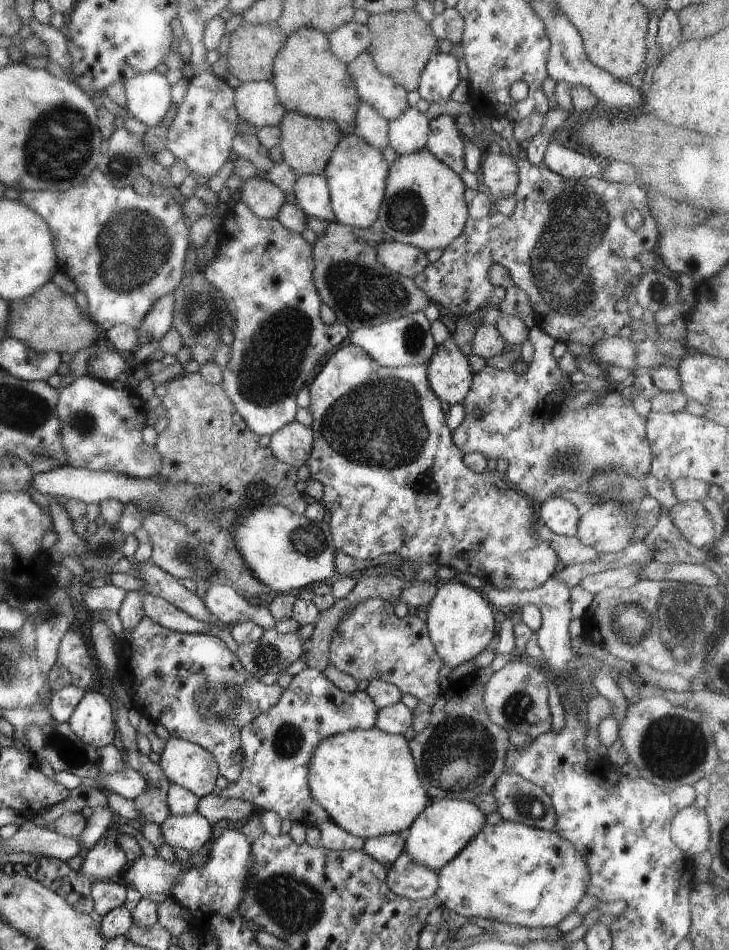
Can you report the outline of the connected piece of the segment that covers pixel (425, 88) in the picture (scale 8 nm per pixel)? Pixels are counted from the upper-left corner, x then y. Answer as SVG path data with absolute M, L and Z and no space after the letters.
M438 53L428 60L417 88L421 98L429 104L445 103L460 84L460 64L452 54Z

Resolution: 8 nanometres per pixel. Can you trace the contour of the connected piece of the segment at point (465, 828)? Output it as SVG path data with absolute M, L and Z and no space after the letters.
M456 798L432 800L404 834L404 852L418 864L439 872L482 830L484 825L486 815L470 801Z

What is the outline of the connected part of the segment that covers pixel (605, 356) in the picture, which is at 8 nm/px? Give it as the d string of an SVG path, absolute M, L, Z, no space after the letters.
M610 336L594 344L592 358L605 365L622 366L633 372L636 370L636 345L632 340L618 336Z

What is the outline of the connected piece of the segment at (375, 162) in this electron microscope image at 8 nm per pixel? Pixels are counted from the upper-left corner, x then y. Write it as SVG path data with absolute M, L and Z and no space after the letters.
M354 132L344 136L332 151L323 174L330 189L330 208L336 221L356 229L372 227L385 198L388 170L390 165L384 160L382 149L370 146Z

